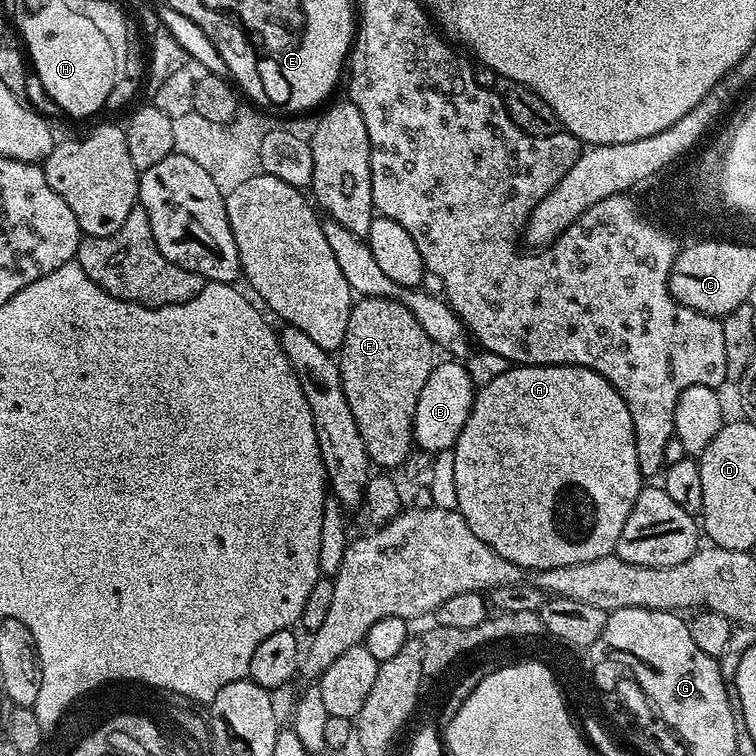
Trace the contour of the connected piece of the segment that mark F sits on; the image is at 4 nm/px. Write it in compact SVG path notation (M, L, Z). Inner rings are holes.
M369 296L357 299L353 303L350 322L346 322L344 341L338 350L340 377L342 390L346 390L346 402L350 402L354 422L358 422L358 434L362 434L368 459L375 467L376 464L380 467L377 469L399 469L406 454L412 452L412 419L418 394L422 394L422 386L426 386L426 378L430 378L434 367L432 352L434 353L434 345L426 330L422 330L422 326L418 326L414 317L400 304Z

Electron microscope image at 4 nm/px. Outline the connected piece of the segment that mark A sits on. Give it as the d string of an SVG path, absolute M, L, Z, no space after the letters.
M510 366L505 372L498 374L494 382L475 393L470 418L466 418L466 426L462 426L462 434L458 434L456 446L451 451L454 454L454 486L458 486L456 508L466 518L470 530L474 530L474 534L478 534L478 538L486 542L486 546L490 546L499 556L516 564L521 570L541 572L613 555L618 538L622 534L622 526L626 526L626 518L630 518L630 510L642 487L642 477L638 470L636 431L630 418L630 410L626 402L622 402L622 394L618 394L618 390L614 390L614 386L610 386L610 382L600 372L582 366Z

